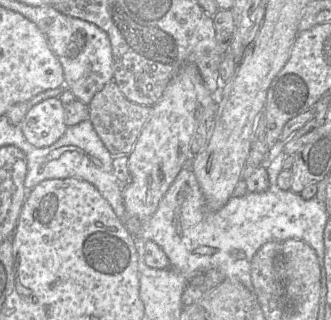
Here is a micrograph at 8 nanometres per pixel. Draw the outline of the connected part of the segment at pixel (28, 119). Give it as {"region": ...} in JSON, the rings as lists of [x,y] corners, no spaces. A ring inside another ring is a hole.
{"region":[[[58,97],[31,107],[21,122],[26,140],[36,148],[53,145],[66,132],[65,105]]]}

